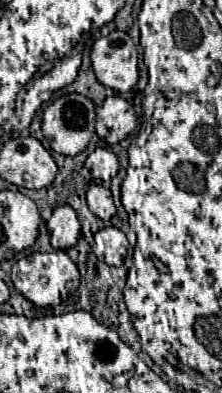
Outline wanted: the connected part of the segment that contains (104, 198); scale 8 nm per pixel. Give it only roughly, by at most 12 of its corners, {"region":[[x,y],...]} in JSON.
{"region":[[89,187],[89,209],[105,223],[117,213],[111,191]]}

